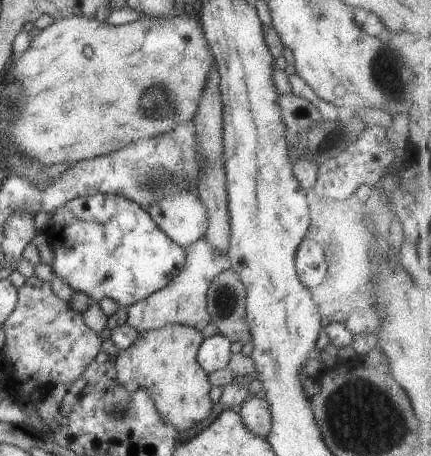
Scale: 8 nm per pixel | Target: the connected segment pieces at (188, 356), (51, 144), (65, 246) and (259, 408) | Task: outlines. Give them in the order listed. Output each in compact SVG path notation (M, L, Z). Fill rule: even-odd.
M168 324L158 330L140 332L140 338L118 353L115 366L118 382L136 392L138 388L148 390L156 404L160 418L172 424L178 432L194 428L198 422L208 418L213 403L208 397L210 382L208 374L197 361L197 352L204 342L202 332L186 324Z
M191 11L179 16L172 15L170 18L166 16L166 18L153 19L152 17L142 16L135 22L122 25L112 25L106 21L100 22L98 18L88 18L88 16L71 16L55 20L53 24L41 31L37 36L33 36L26 52L20 58L11 60L8 64L8 78L14 78L16 82L20 82L20 86L24 86L24 112L14 114L5 130L6 134L12 138L10 146L16 150L16 154L22 160L40 162L50 170L64 164L64 162L77 163L84 159L110 154L114 150L120 150L120 148L132 144L132 142L136 142L136 140L148 140L148 138L160 136L164 132L174 130L178 124L194 120L196 112L198 112L200 98L202 98L202 90L206 88L206 78L210 74L210 68L215 65L201 22Z
M92 194L76 196L59 206L50 214L45 235L54 253L51 268L76 292L84 292L94 301L112 298L120 307L128 308L154 292L162 290L176 278L184 262L185 247L172 240L155 222L148 211L140 204L113 194Z
M254 394L242 403L237 408L237 411L240 413L240 418L244 426L246 426L252 434L262 436L262 438L268 438L272 418L266 399L257 398Z

